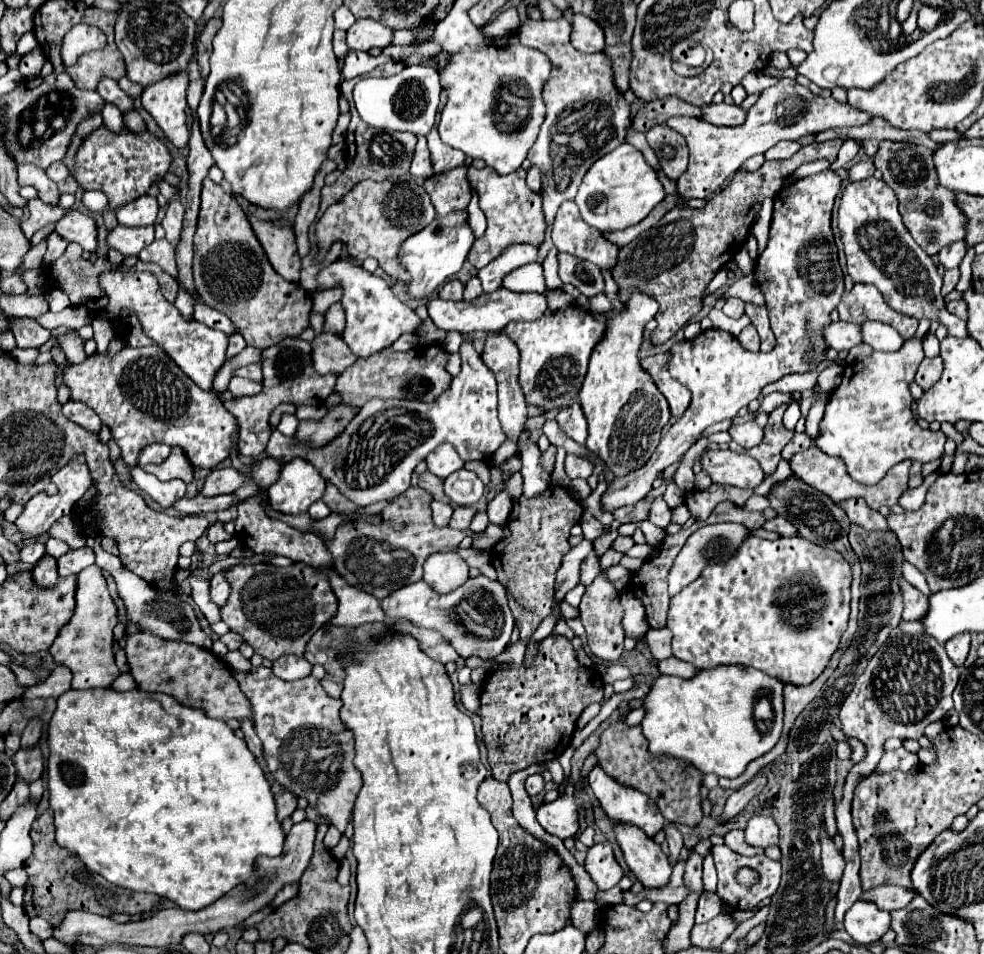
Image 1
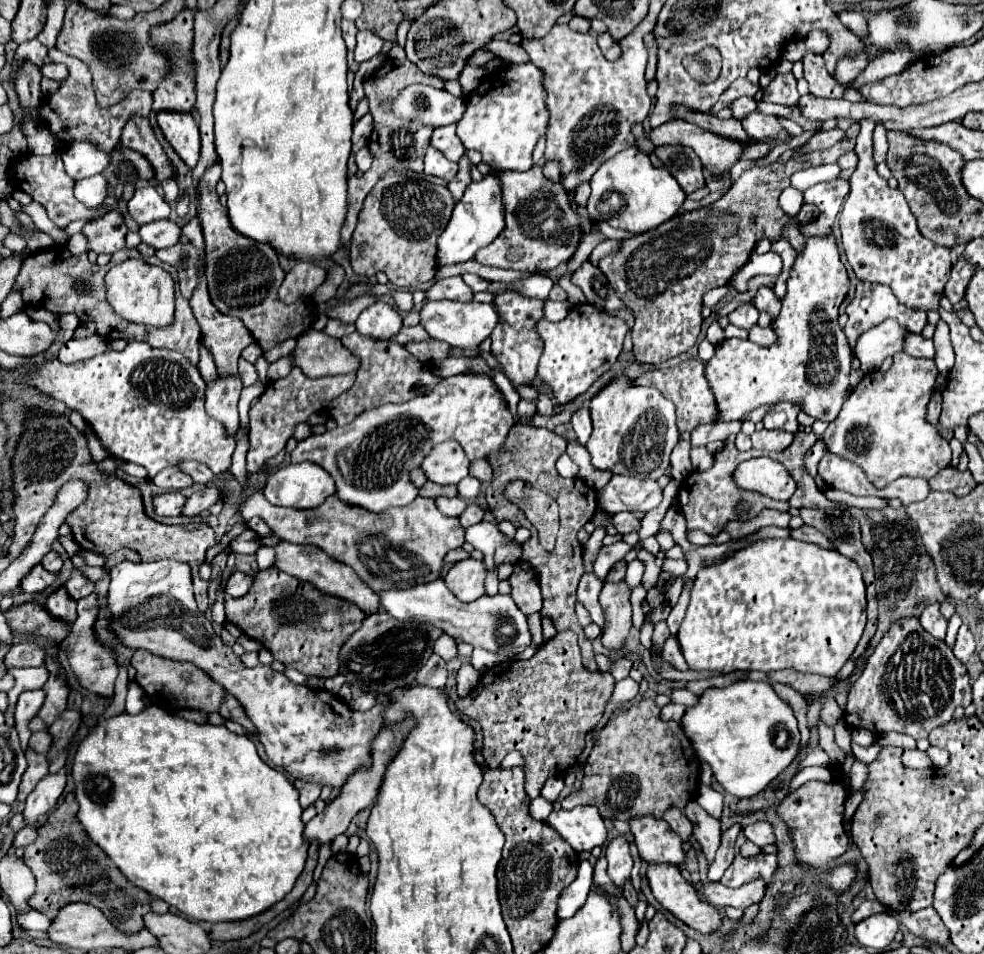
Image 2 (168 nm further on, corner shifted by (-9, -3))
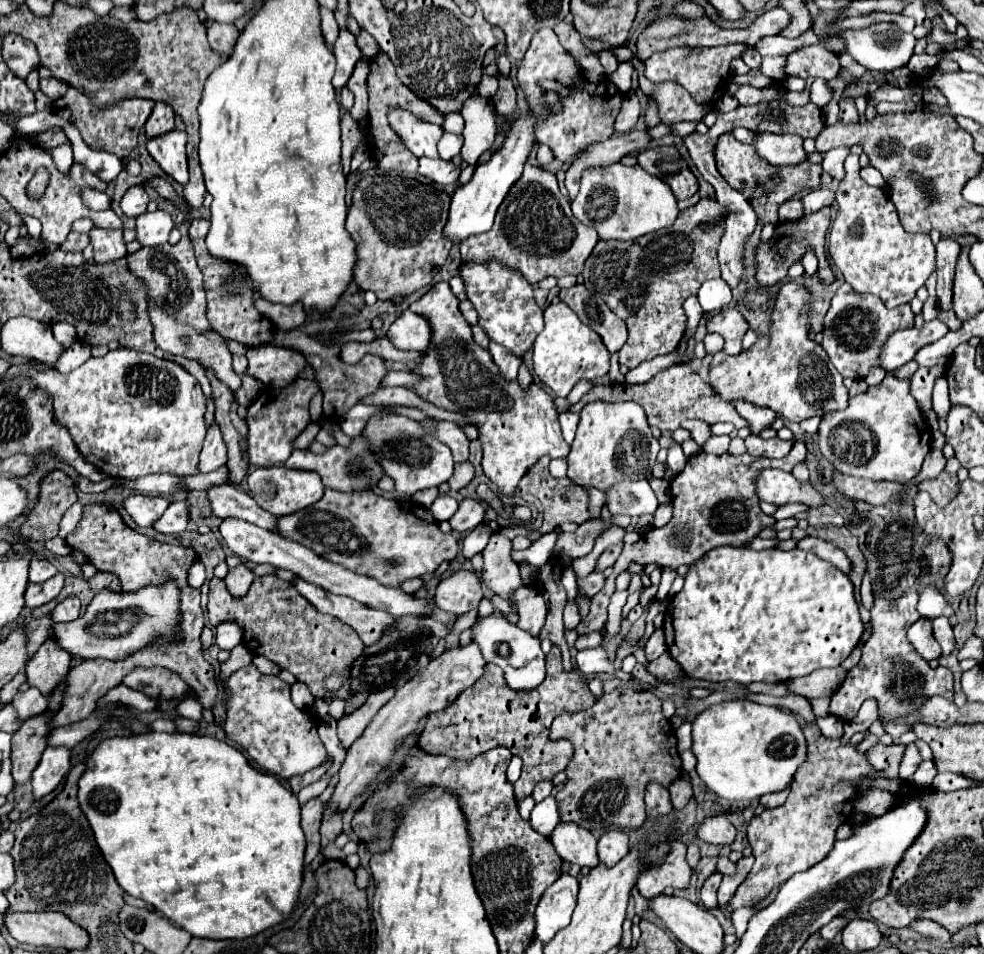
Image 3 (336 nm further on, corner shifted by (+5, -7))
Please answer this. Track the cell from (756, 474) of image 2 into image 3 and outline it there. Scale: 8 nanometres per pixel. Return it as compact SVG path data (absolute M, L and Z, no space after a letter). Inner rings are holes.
M766 469L760 473L758 481L758 497L776 507L786 503L804 503L810 509L822 507L826 503L826 495L820 493L810 481L802 483L792 477L792 473L780 469Z

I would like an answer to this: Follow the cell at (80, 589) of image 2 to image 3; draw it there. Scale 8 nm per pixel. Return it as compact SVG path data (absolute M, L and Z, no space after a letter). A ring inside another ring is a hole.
M68 597L62 603L56 605L52 611L54 623L64 623L64 621L74 621L80 615L80 599L78 597Z

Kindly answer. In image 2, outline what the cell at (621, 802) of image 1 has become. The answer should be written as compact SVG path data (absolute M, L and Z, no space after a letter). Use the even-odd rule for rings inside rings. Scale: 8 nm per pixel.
M636 815L628 821L634 835L638 853L648 863L674 863L684 861L682 839L670 829L664 819L654 815Z

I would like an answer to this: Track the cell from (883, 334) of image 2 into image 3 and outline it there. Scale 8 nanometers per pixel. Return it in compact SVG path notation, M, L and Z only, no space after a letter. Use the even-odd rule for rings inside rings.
M932 319L930 323L924 323L922 329L904 329L904 331L896 331L894 335L890 335L888 343L884 345L884 351L880 355L882 367L886 371L894 371L900 365L908 363L914 359L914 355L928 343L934 343L938 339L942 339L948 333L948 327L938 321Z

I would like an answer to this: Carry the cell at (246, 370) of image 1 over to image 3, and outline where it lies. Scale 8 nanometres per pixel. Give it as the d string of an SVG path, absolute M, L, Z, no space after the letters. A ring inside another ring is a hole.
M184 235L176 245L164 243L156 247L142 247L126 259L130 273L142 279L148 289L148 317L156 345L166 353L198 361L202 369L212 369L218 381L222 381L230 391L236 391L242 381L232 369L232 355L226 339L220 337L206 319L206 293L190 237Z

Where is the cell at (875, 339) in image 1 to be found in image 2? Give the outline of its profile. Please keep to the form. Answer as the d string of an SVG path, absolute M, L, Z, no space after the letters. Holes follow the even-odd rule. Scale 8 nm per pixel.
M908 333L904 337L904 353L912 357L934 357L934 343L918 333Z

